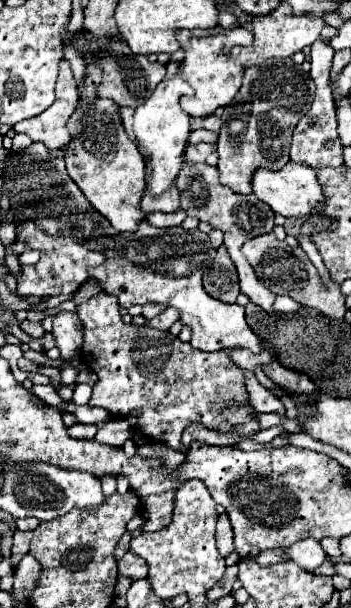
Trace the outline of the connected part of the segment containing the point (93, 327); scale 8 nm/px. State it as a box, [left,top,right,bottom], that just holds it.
[77,292,259,450]

